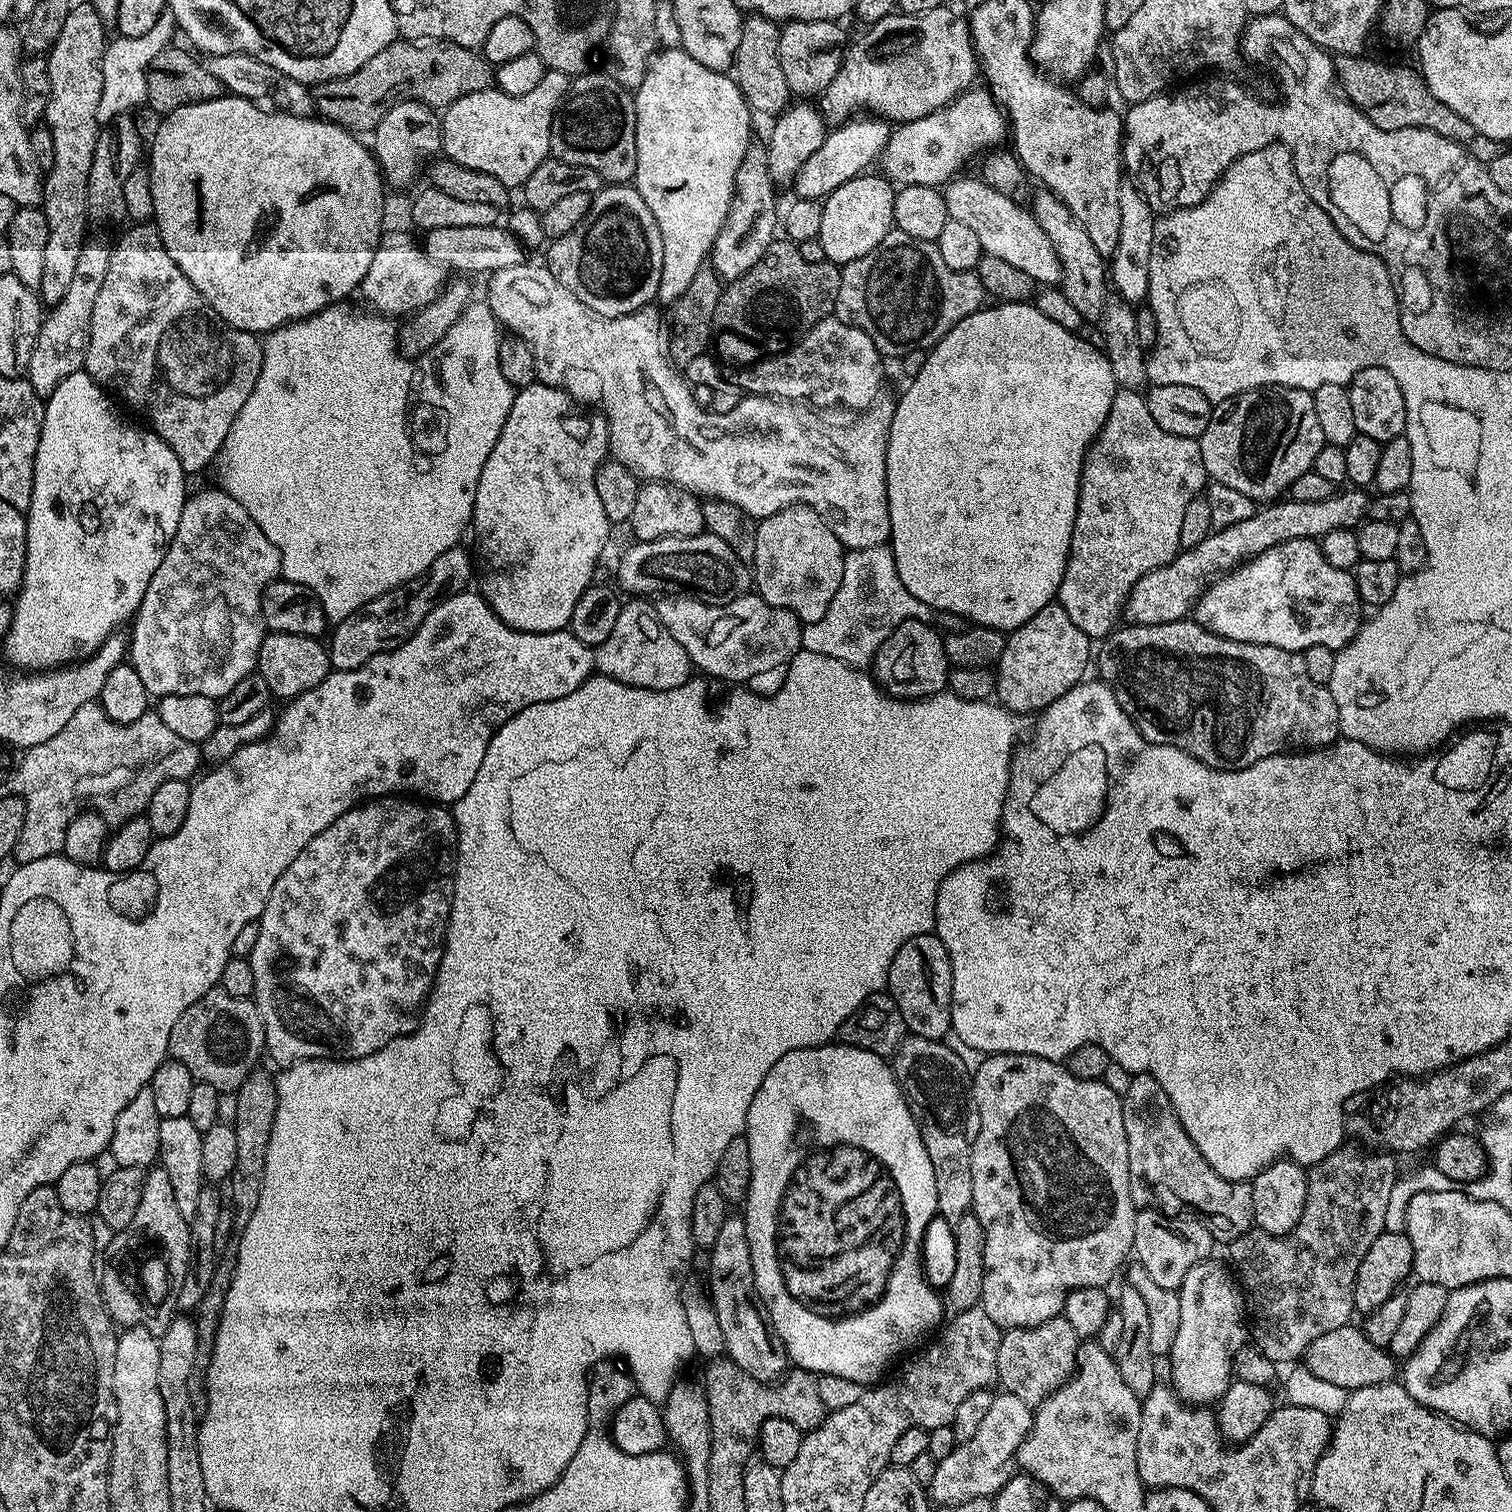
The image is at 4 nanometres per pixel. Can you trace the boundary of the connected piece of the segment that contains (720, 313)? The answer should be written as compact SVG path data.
M787 238L773 239L766 251L760 253L760 261L745 276L731 281L723 289L713 319L715 355L721 361L733 360L739 366L748 366L765 358L788 351L804 333L818 322L829 319L835 313L840 268L831 262L806 262L799 247Z

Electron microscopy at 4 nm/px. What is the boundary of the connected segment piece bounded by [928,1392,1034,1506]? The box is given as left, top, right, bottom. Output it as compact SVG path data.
M1005 1392L997 1393L991 1402L989 1412L982 1418L977 1433L971 1438L961 1441L957 1448L950 1452L946 1458L937 1461L934 1478L928 1485L929 1499L936 1505L947 1506L950 1504L961 1504L964 1501L987 1499L993 1497L1005 1484L1008 1474L1005 1468L1007 1462L1011 1463L1021 1446L1021 1442L1028 1436L1032 1429L1032 1418L1034 1412L1031 1405L1028 1405L1017 1395L1010 1395Z

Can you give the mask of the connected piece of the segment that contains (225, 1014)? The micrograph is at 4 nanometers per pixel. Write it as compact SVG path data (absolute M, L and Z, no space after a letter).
M219 986L198 998L198 1002L190 1005L182 1018L174 1022L168 1043L168 1056L182 1062L182 1066L190 1070L193 1081L214 1086L221 1093L235 1093L257 1067L259 1060L256 1059L264 1051L264 1019L255 999L234 998L234 994L226 994Z

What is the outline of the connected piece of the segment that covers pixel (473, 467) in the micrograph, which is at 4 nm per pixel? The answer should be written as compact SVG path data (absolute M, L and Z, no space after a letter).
M344 302L331 304L318 314L304 320L293 320L263 337L264 365L250 398L246 398L246 406L242 406L238 414L228 443L236 450L236 484L227 485L228 495L243 506L246 514L258 522L262 534L274 542L280 555L283 579L307 588L322 606L324 619L328 622L350 618L350 614L363 604L408 584L425 572L442 553L461 543L460 535L469 531L472 523L474 498L482 468L502 434L502 426L506 426L509 405L516 397L512 384L506 382L506 374L502 374L499 354L502 328L496 323L496 316L488 303L469 304L459 322L450 326L434 351L419 357L416 363L400 355L396 346L398 332L391 319L379 314L355 316L348 306Z

